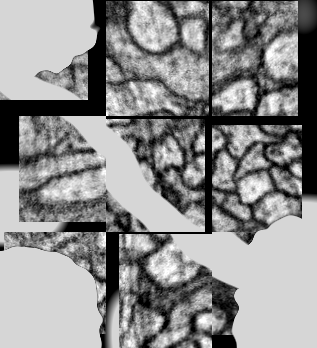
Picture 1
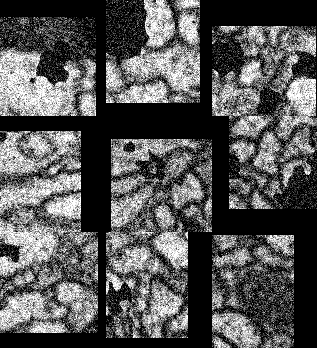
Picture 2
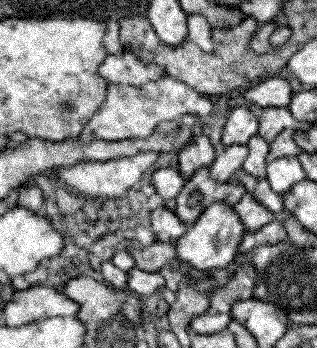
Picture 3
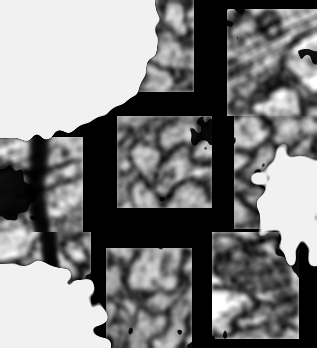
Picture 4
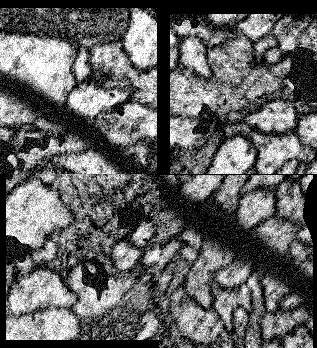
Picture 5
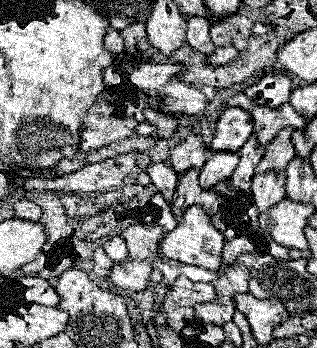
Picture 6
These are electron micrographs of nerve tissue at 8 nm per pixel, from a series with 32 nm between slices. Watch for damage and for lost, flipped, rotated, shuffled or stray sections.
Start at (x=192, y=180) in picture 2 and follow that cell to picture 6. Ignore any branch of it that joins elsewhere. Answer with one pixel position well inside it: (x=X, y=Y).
(x=191, y=155)

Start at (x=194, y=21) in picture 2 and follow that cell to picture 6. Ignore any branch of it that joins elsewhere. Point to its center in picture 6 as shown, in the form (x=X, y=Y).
(x=198, y=29)

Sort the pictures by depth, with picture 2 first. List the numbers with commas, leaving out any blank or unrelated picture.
2, 1, 3, 5, 4, 6

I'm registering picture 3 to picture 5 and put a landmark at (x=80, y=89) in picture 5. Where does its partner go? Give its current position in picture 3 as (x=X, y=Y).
(x=117, y=58)

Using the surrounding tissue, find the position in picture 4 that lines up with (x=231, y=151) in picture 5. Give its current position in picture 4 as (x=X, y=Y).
(x=245, y=124)

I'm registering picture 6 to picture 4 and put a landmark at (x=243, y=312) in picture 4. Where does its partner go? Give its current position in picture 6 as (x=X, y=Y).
(x=279, y=322)

